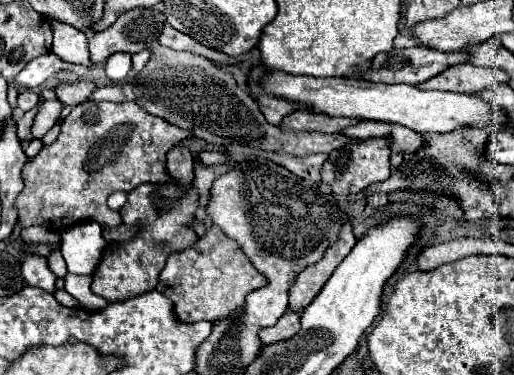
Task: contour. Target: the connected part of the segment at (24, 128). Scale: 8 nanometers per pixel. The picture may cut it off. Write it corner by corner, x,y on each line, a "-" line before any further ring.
40,104
34,106
30,112
24,112
24,116
22,116
20,120
16,120
18,138
20,138
22,142
30,142
30,140
32,140
32,136
30,136
30,126
32,126
32,120
34,120
34,116
38,114
38,110
40,110

